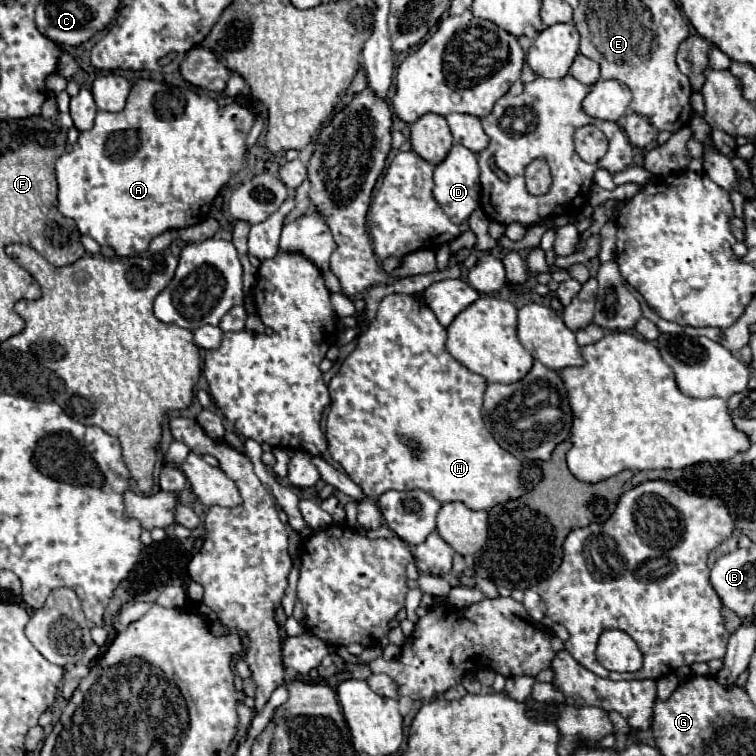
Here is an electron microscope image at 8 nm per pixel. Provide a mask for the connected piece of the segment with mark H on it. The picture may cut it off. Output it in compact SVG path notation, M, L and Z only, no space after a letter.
M392 293L388 297L384 297L380 301L378 313L374 317L374 321L368 325L368 329L358 337L358 345L356 349L344 359L344 363L340 365L340 371L332 377L332 381L328 383L330 389L330 397L332 397L332 409L326 417L326 439L328 439L328 449L332 453L332 459L338 461L344 471L348 473L348 477L358 483L364 493L372 499L378 499L382 493L386 491L410 491L410 489L422 489L428 491L432 497L436 497L440 503L450 503L450 501L462 501L466 507L470 509L492 509L498 503L506 503L510 499L518 499L526 493L526 487L520 483L520 469L522 463L510 455L508 451L504 451L492 437L492 433L484 427L482 421L482 397L486 391L486 379L480 375L470 373L468 369L464 369L448 351L446 351L446 327L442 327L438 323L438 319L434 317L432 309L414 295L404 295L404 293Z

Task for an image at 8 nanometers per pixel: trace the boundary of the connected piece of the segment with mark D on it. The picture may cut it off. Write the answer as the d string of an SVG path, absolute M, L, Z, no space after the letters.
M454 145L448 157L434 169L434 183L436 183L434 197L438 205L444 209L444 213L450 217L450 221L454 221L456 225L464 223L470 217L470 213L478 209L480 205L480 177L478 175L480 175L480 169L478 169L476 155L462 145Z

